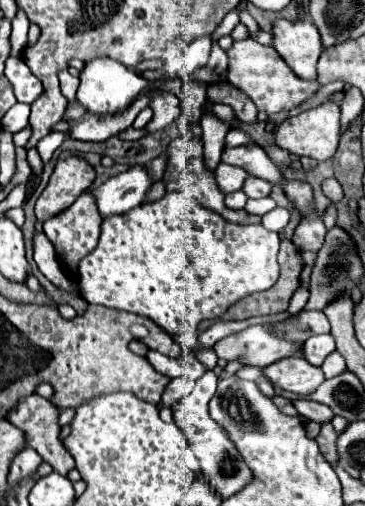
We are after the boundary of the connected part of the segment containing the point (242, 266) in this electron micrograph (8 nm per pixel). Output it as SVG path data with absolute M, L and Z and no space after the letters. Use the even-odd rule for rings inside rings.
M165 192L161 200L137 206L127 214L107 216L101 224L97 248L79 262L79 288L89 304L103 304L151 318L167 334L197 330L203 320L225 314L237 300L271 288L279 278L279 234L257 226L227 222L209 208L199 206L185 192Z

